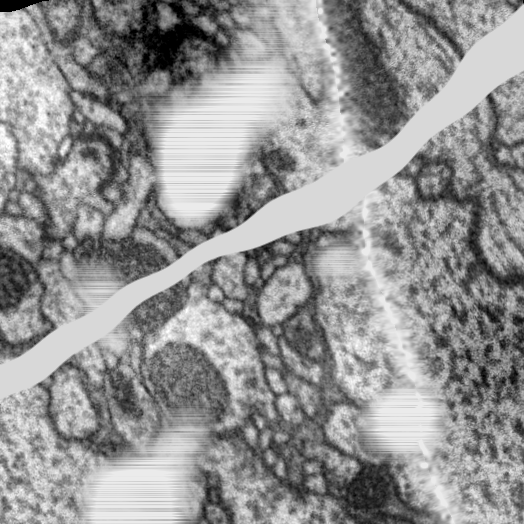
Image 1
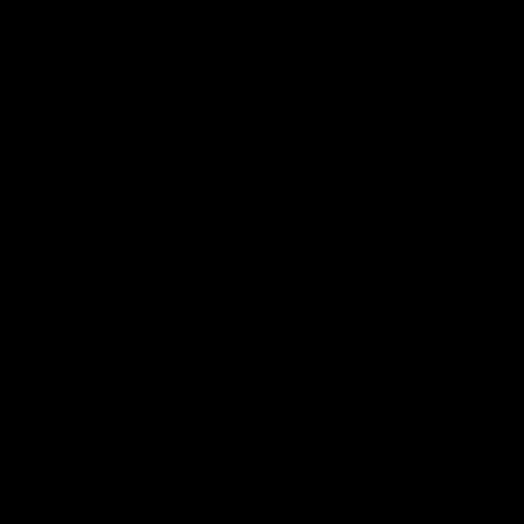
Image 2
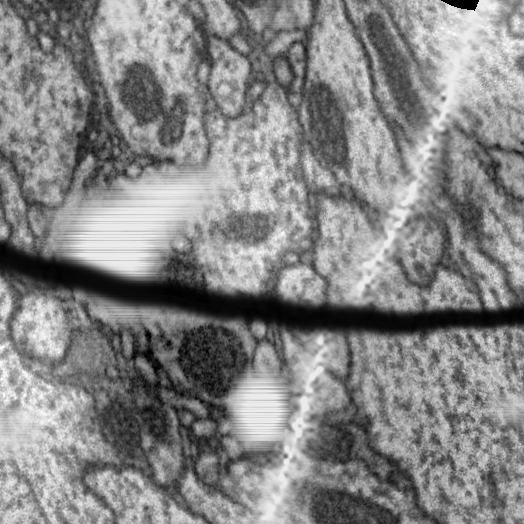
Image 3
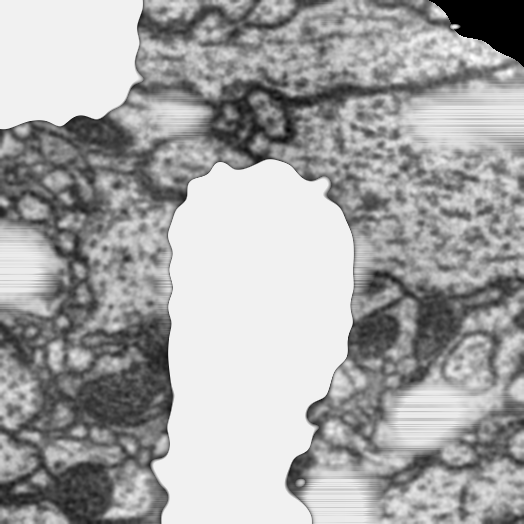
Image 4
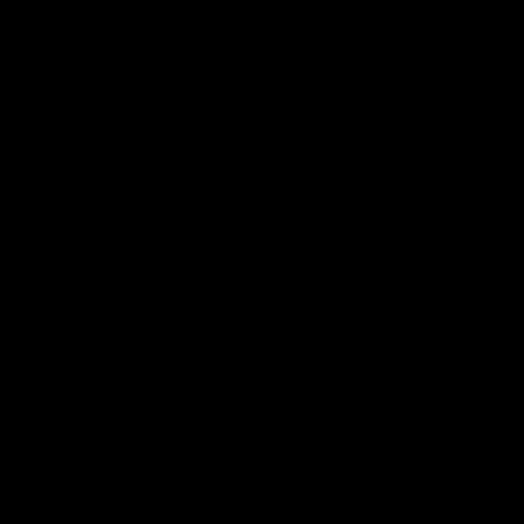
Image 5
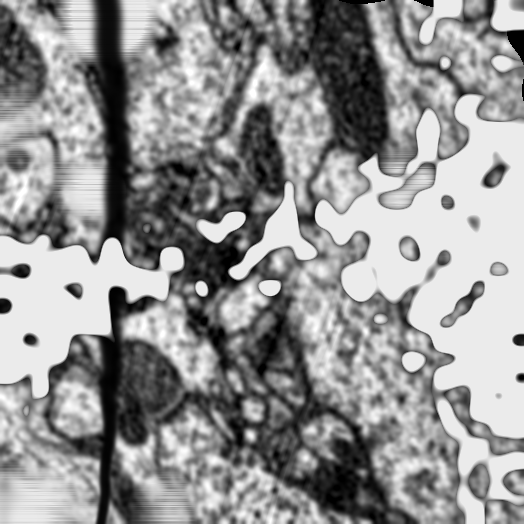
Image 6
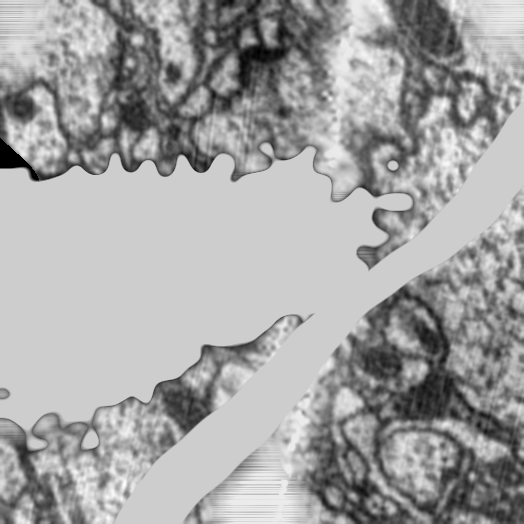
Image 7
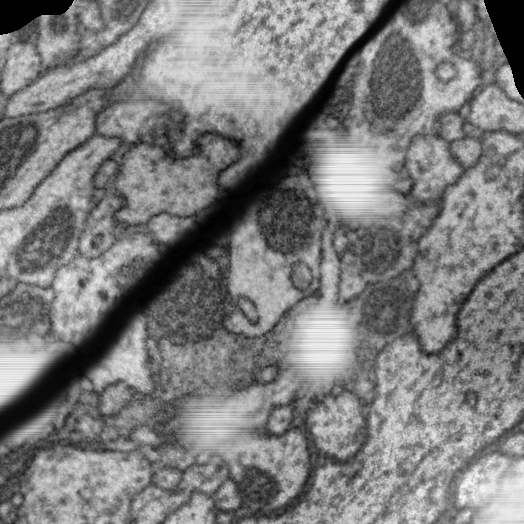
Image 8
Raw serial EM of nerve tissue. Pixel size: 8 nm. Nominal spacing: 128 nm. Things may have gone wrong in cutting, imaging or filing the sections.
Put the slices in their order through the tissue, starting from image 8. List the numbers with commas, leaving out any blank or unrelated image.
8, 3, 4, 7, 1, 6

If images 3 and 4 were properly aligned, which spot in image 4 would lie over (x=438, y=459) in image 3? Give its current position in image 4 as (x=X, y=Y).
(x=508, y=254)

